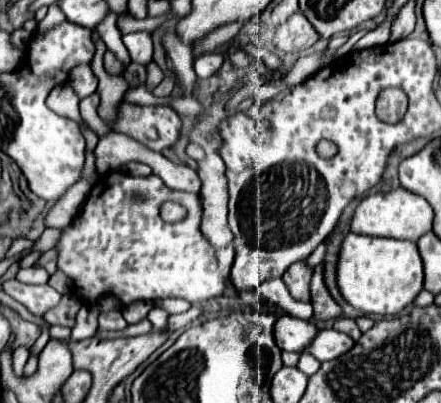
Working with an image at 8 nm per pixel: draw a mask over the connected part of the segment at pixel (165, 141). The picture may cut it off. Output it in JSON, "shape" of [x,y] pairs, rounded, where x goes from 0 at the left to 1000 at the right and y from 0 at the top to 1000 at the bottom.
{"shape":[[[277,258],[259,328],[277,328],[340,372],[367,377],[385,367],[408,333],[408,293],[385,263],[308,263]]]}

